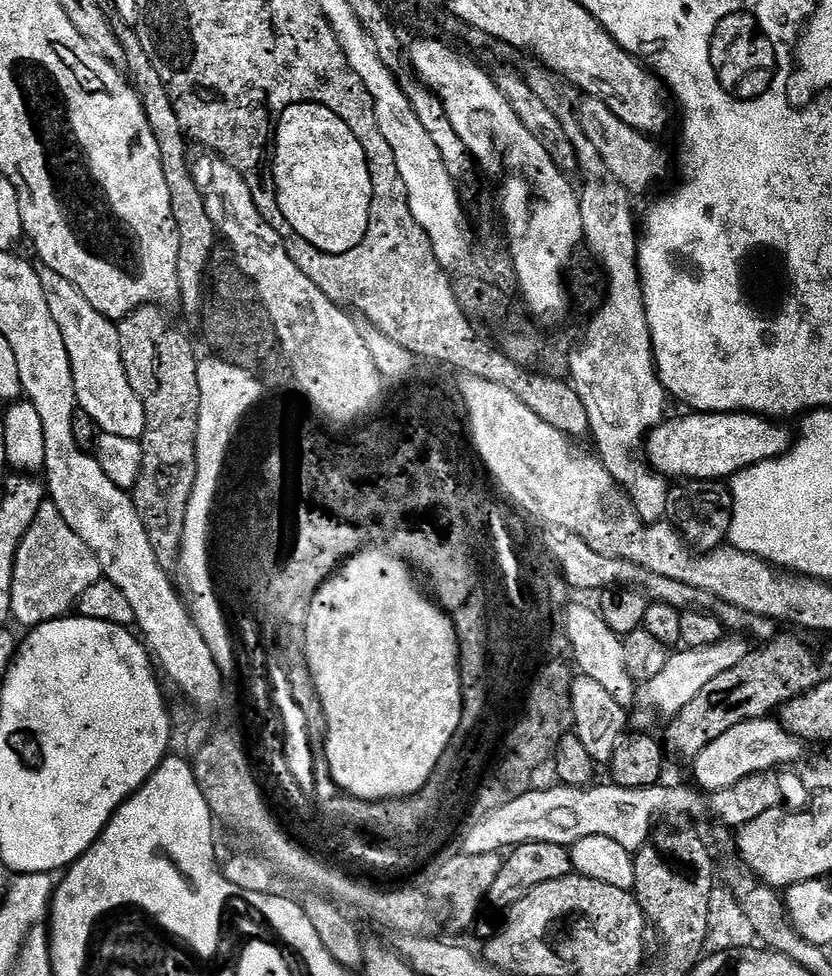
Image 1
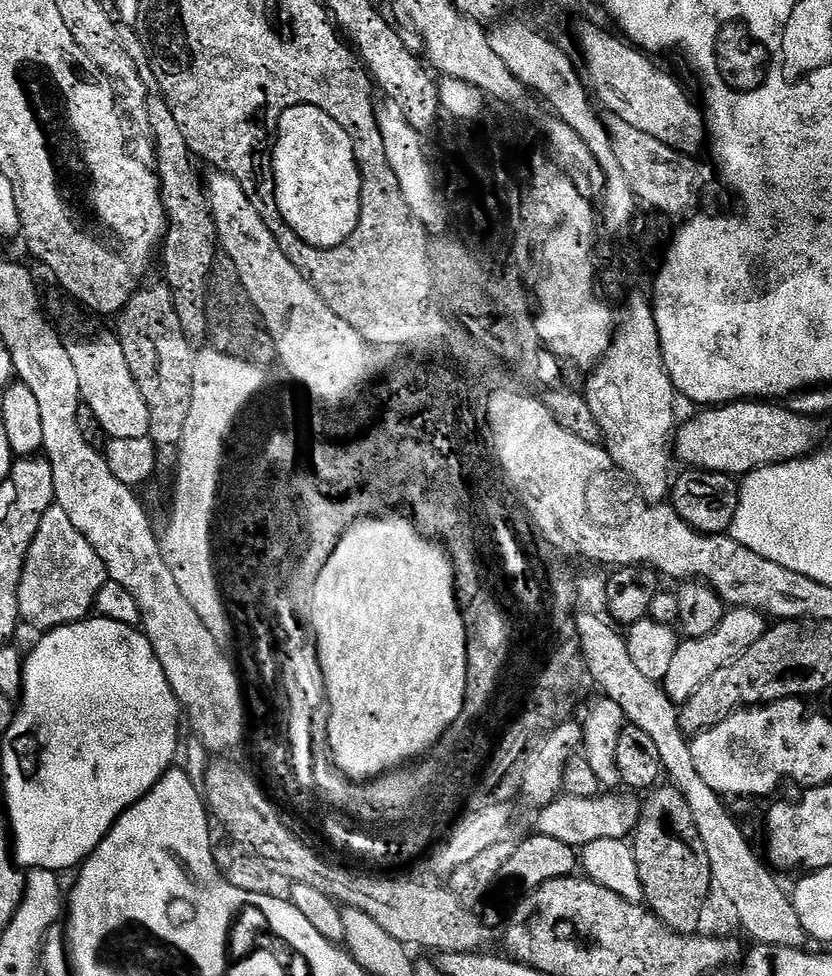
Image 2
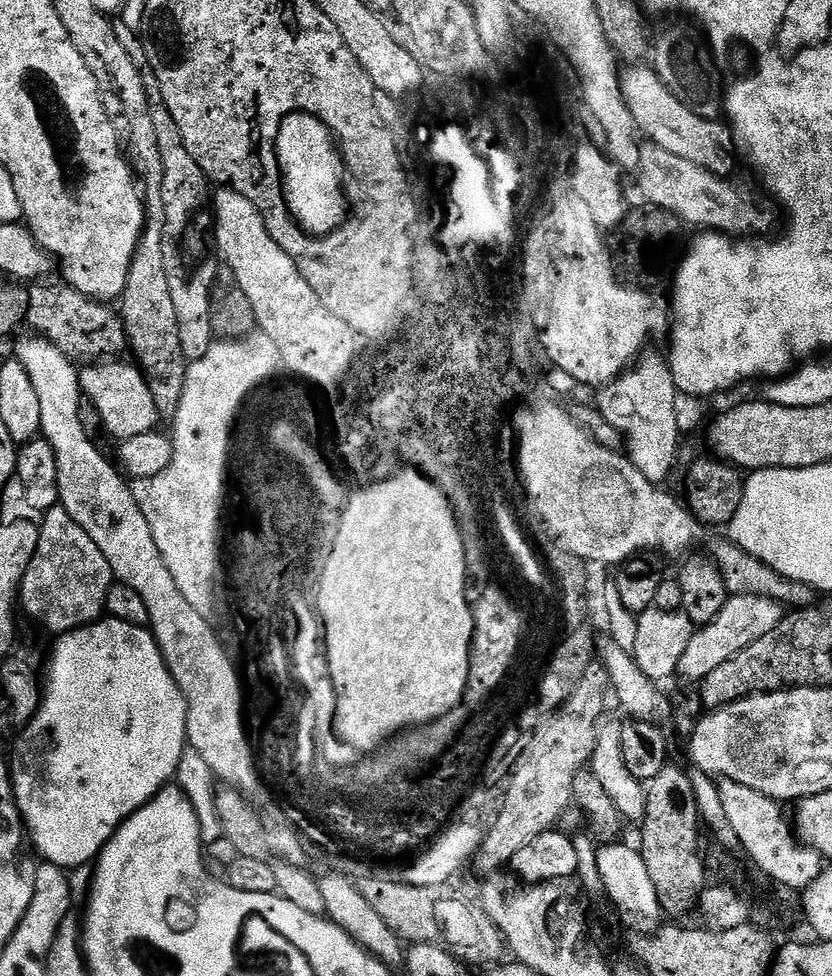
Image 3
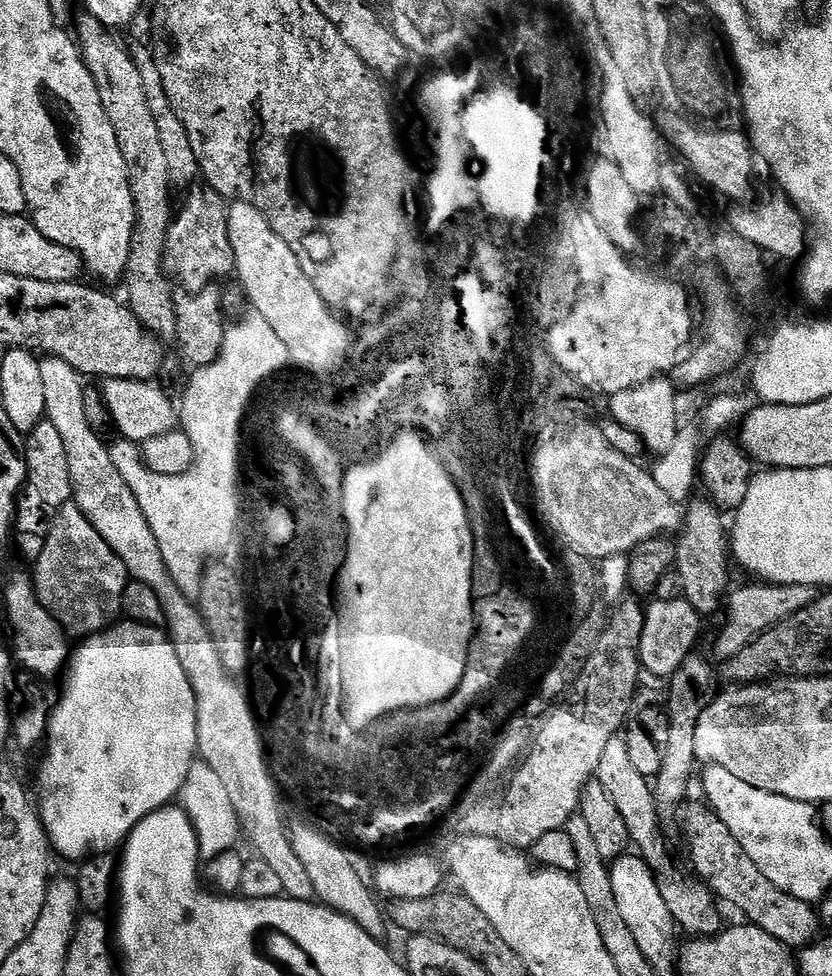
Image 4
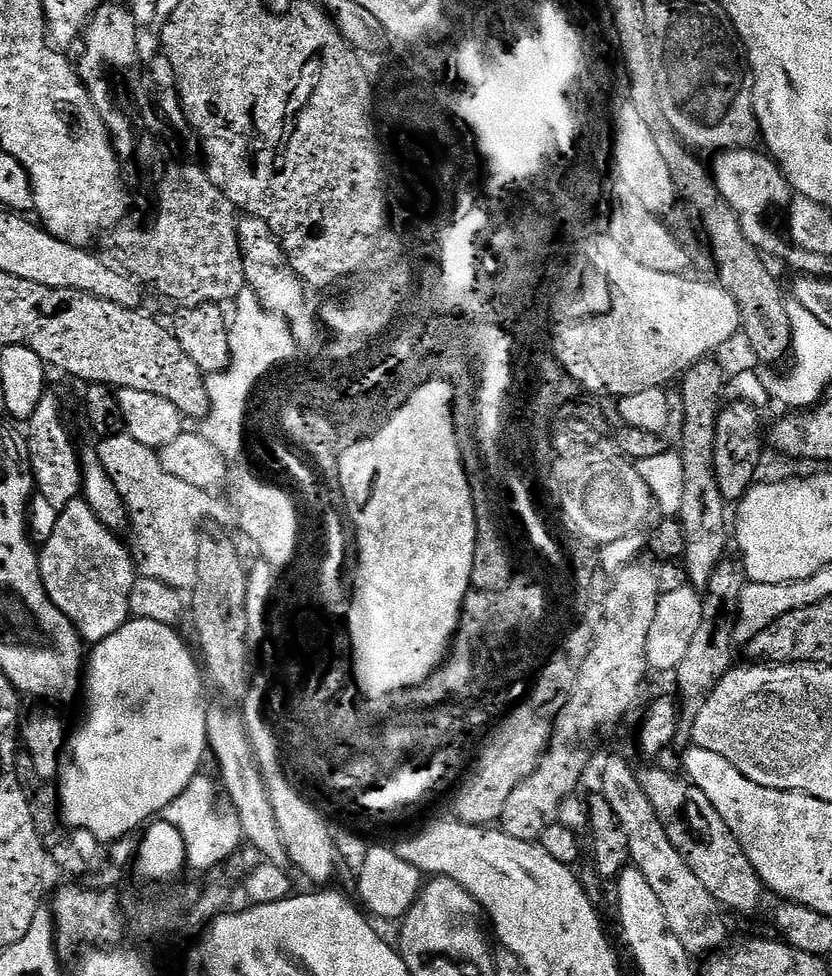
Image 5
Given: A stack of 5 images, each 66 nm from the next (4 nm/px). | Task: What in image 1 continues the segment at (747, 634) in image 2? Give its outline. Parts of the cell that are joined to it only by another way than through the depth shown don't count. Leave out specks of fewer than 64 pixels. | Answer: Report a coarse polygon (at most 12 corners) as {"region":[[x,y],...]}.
{"region":[[742,636],[669,655],[637,691],[662,719],[679,714],[750,651]]}

